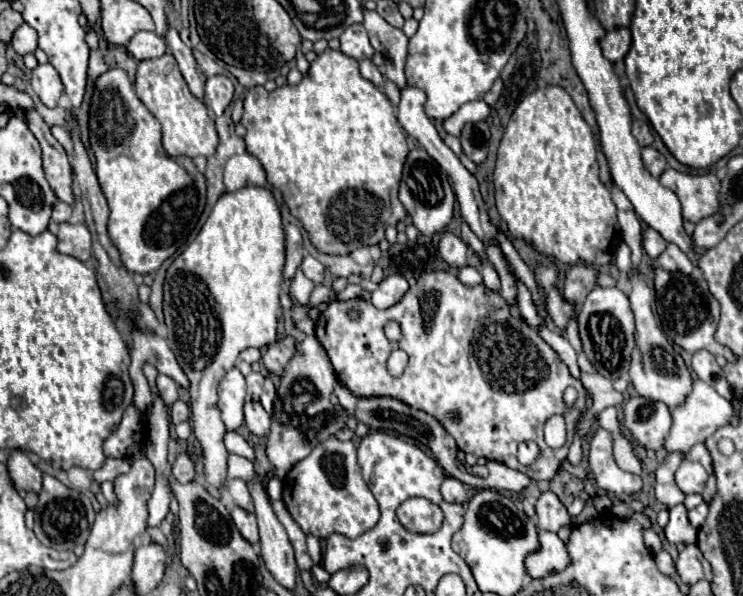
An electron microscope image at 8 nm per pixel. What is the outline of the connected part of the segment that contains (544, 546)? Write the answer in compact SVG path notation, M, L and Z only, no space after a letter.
M538 531L540 547L528 555L526 571L528 577L546 577L552 571L562 571L568 565L568 553L564 549L564 543L558 539L556 533L550 531Z

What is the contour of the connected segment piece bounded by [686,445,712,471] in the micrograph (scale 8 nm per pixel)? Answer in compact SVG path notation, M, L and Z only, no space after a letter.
M696 445L696 447L686 455L686 459L690 459L690 461L698 461L698 463L702 463L708 471L712 471L712 459L710 459L710 453L706 451L704 445Z

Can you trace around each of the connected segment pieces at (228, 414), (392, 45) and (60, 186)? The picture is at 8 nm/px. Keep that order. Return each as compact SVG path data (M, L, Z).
M234 367L230 369L218 385L218 411L226 425L226 431L236 431L244 423L244 397L246 397L246 383L244 375Z
M364 7L364 27L368 31L374 51L384 53L384 57L386 57L386 63L382 65L384 79L396 83L398 89L402 91L406 87L404 63L406 63L408 37L404 35L402 29L392 27L376 11L368 11L366 7Z
M26 111L28 117L28 127L38 139L42 147L42 161L44 161L44 173L46 179L54 191L54 195L68 203L76 205L78 197L74 195L74 175L72 175L72 165L70 159L64 151L64 147L58 143L58 139L50 133L50 127L44 123L38 111Z

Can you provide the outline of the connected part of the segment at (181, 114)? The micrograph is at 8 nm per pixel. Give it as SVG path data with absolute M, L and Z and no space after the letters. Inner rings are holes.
M164 53L158 59L140 61L134 87L136 87L138 99L162 125L162 145L170 157L214 155L218 145L216 129L208 119L206 105L198 101L196 97L192 97L192 93L188 91L188 85L184 83L184 77L180 75L180 69L176 67L176 59L172 59L172 53Z

